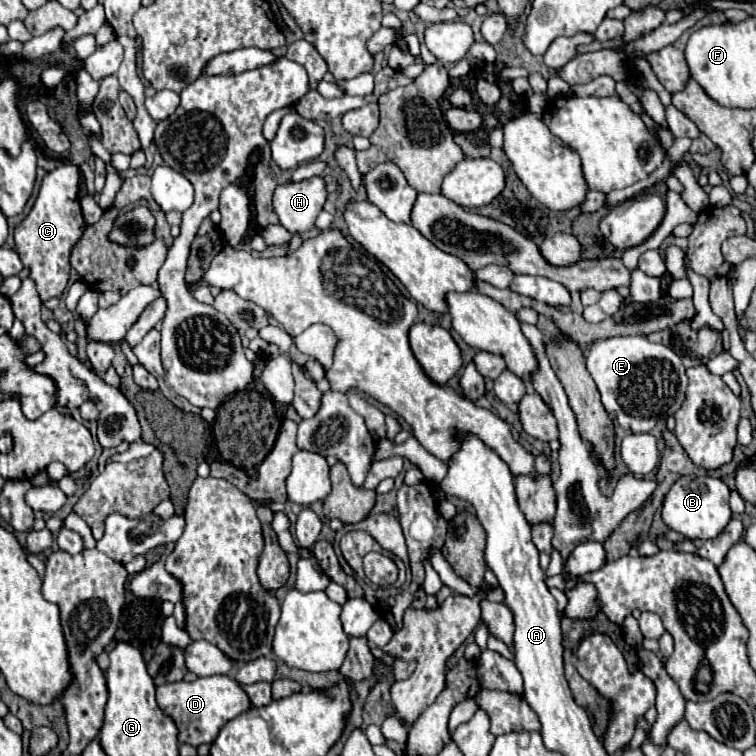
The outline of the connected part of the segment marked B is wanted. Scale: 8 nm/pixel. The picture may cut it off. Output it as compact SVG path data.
M686 474L674 482L670 492L664 498L662 504L662 520L668 528L684 534L690 540L710 540L716 538L732 520L732 512L728 506L730 488L720 480L712 476L694 476Z

